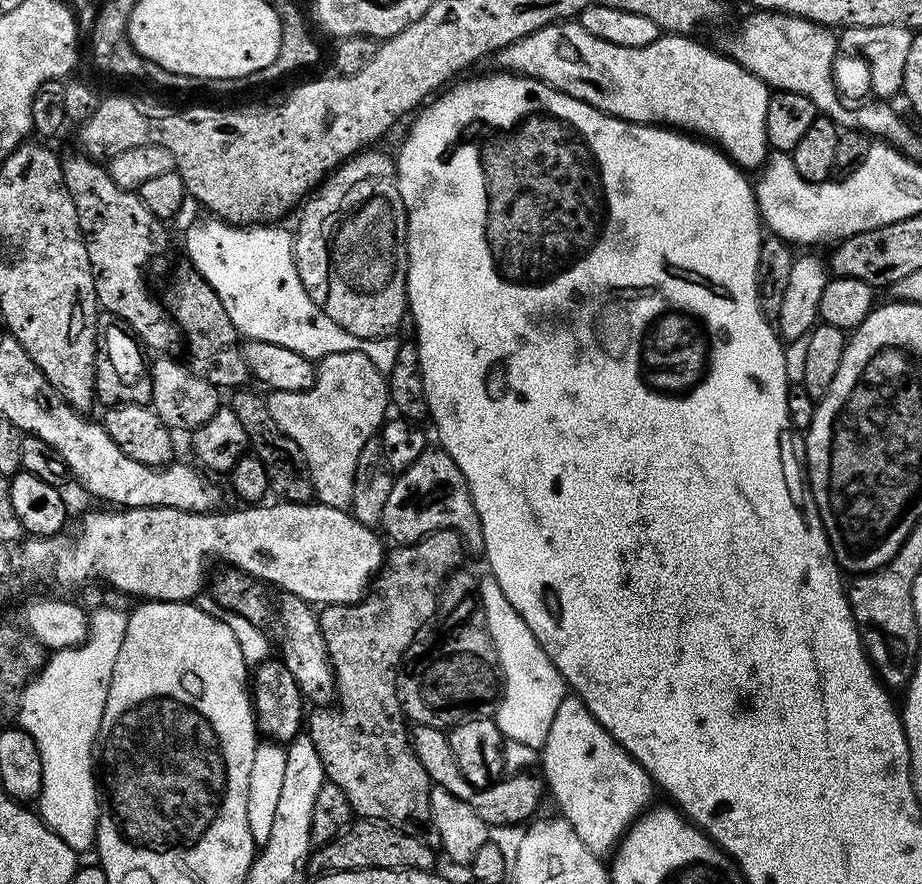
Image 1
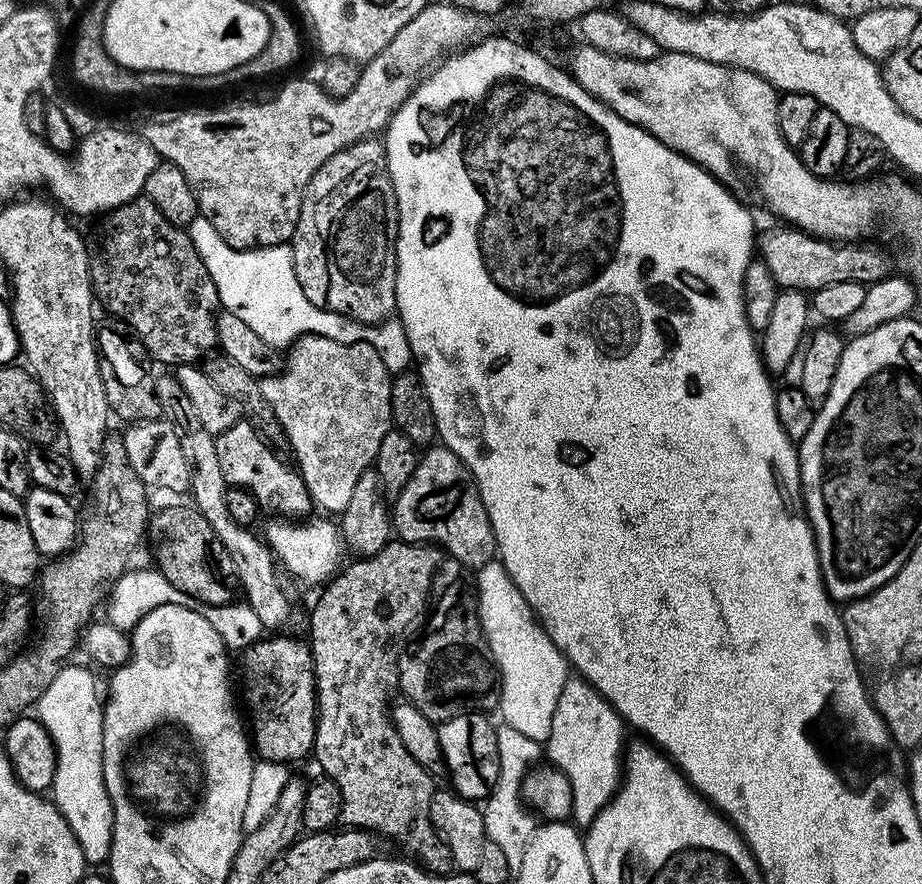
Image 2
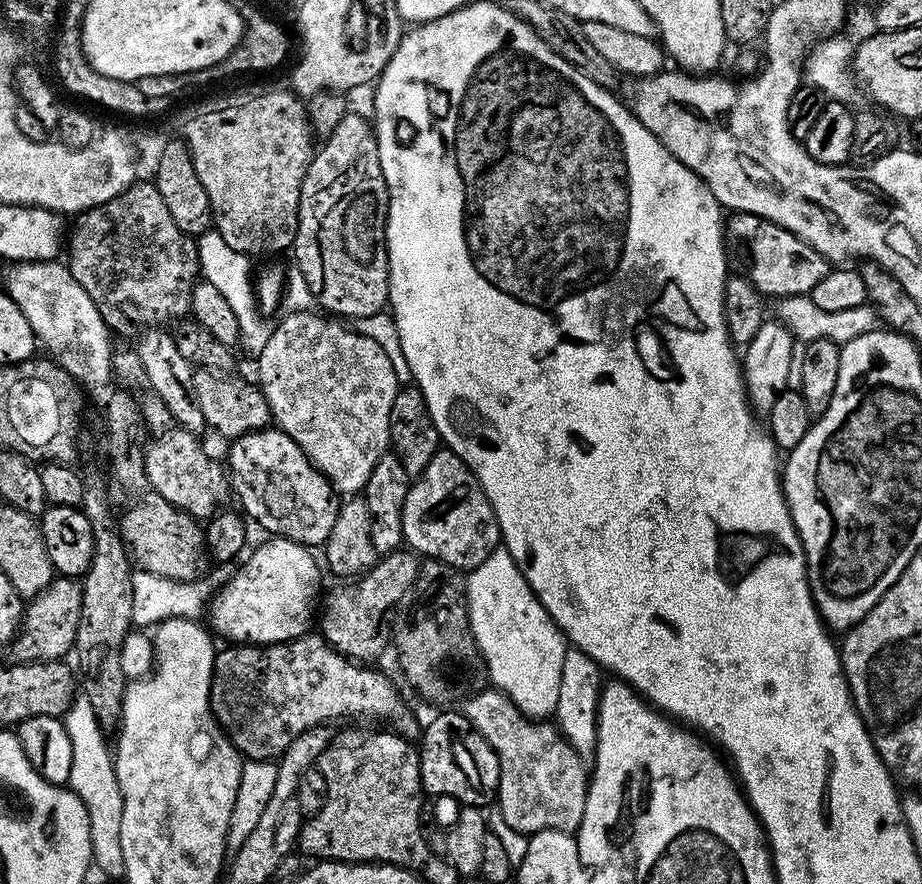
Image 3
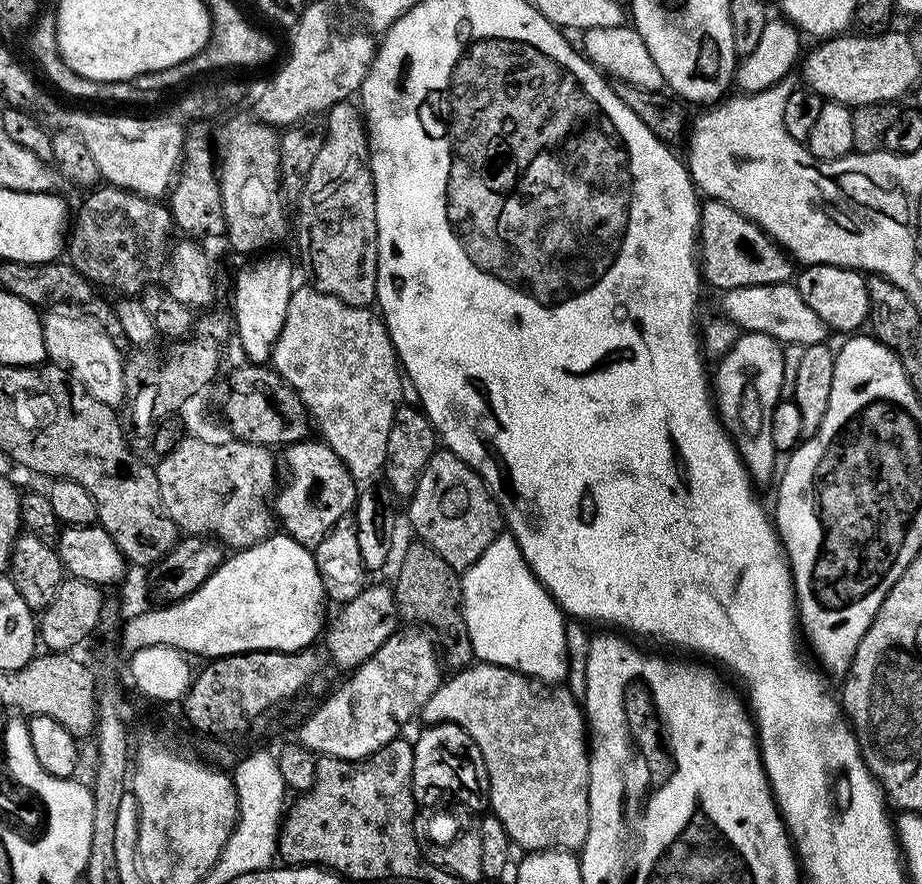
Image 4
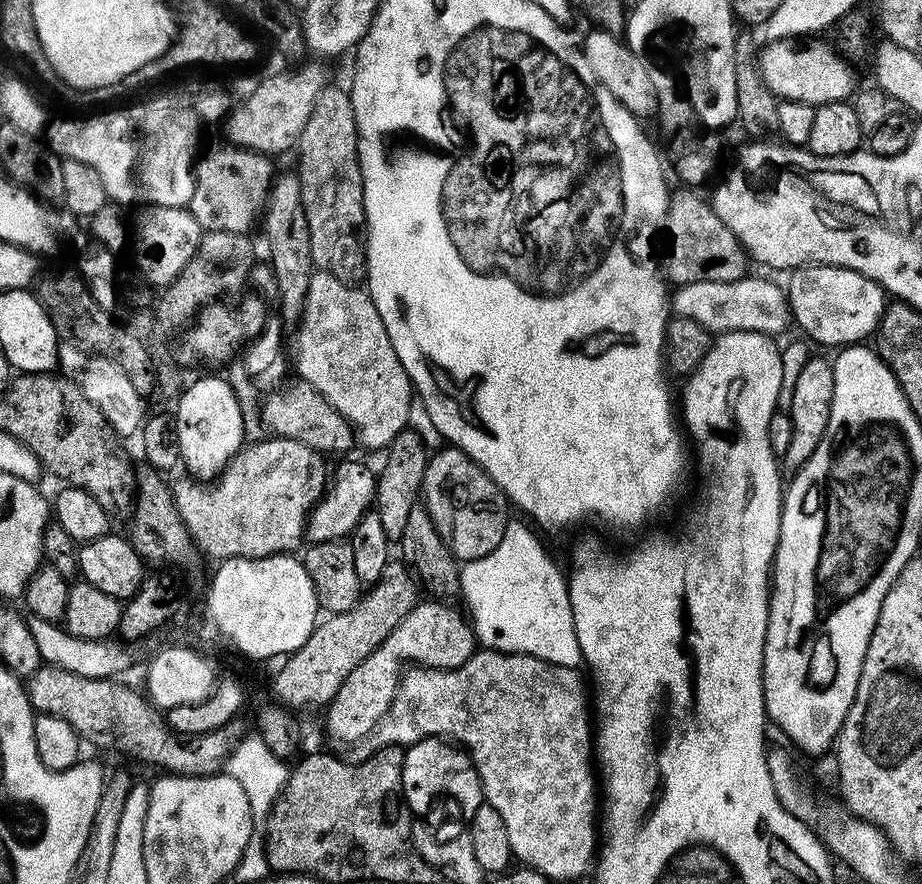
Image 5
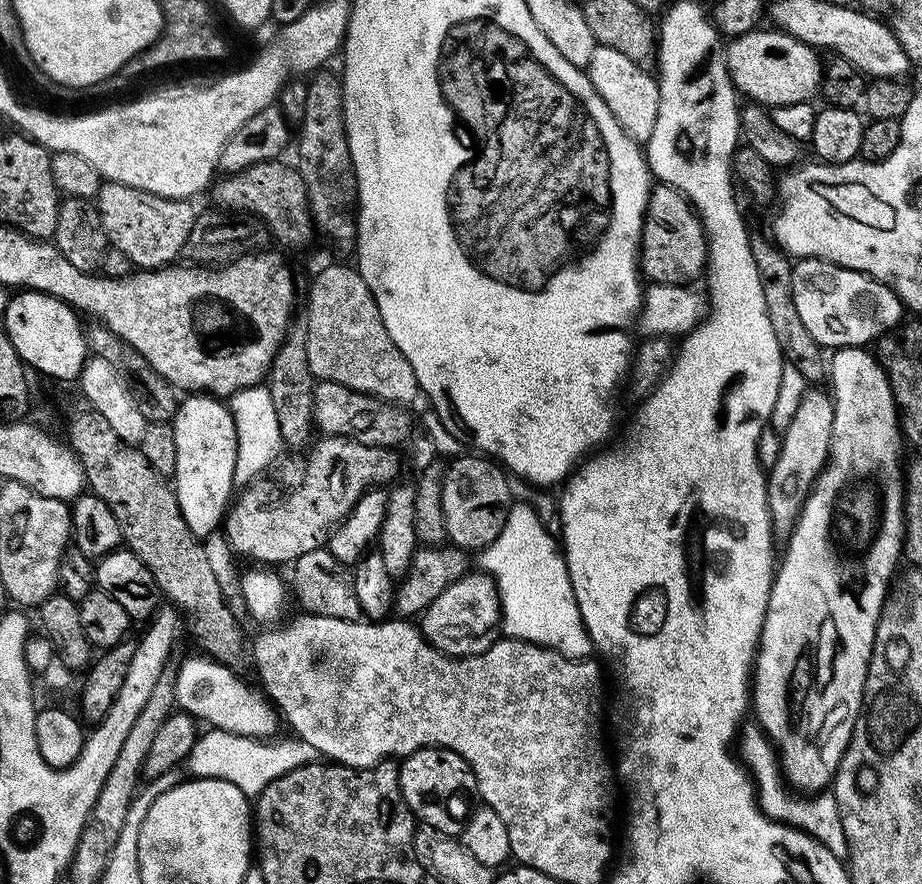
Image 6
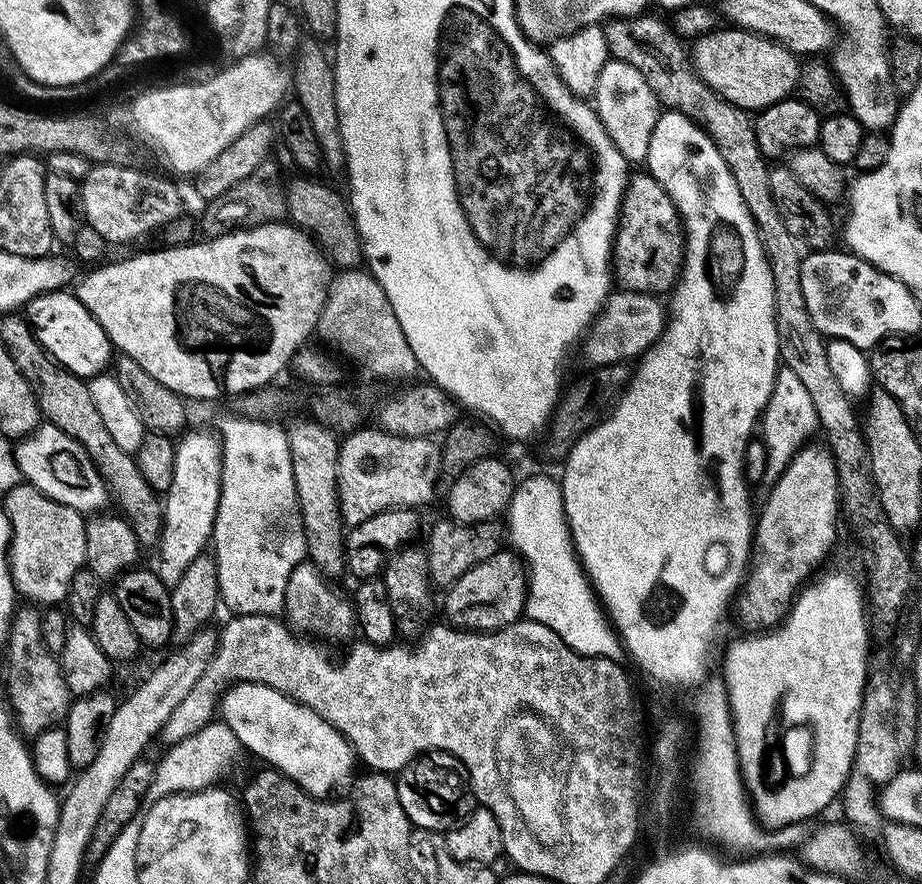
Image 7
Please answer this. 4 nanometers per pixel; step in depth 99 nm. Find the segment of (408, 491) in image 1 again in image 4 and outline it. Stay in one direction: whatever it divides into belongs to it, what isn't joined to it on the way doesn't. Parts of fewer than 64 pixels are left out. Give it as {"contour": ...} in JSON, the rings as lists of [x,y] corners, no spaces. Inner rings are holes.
{"contour":[[[437,450],[426,462],[418,490],[406,508],[413,530],[420,535],[417,537],[457,570],[476,564],[486,554],[486,546],[502,535],[502,513],[492,491],[466,461],[447,450]]]}

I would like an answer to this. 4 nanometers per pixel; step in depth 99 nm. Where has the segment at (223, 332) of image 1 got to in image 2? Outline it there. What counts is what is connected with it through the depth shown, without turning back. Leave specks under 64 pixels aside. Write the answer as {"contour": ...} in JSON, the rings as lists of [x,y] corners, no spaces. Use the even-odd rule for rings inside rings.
{"contour":[[[146,195],[107,213],[104,224],[104,257],[92,269],[92,290],[97,301],[104,303],[109,317],[124,320],[140,341],[141,349],[160,364],[199,365],[217,347],[216,317],[221,311],[218,286],[202,262],[187,231],[170,222]]]}

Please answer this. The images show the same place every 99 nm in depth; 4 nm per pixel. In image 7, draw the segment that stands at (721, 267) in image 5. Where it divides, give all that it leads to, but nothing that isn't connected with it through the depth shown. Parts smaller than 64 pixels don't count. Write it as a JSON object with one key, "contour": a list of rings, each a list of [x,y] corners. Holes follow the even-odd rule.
{"contour":[[[647,171],[629,175],[616,239],[612,241],[615,283],[625,292],[671,293],[684,266],[684,241],[684,223],[670,194]]]}

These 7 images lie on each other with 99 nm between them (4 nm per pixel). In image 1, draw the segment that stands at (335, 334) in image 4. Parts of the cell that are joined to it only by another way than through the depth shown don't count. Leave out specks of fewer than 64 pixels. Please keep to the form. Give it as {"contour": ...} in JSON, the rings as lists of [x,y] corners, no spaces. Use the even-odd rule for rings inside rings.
{"contour":[[[361,352],[328,354],[315,367],[316,380],[309,389],[301,392],[269,391],[267,404],[281,430],[294,438],[302,454],[306,454],[316,491],[315,499],[319,503],[348,510],[354,498],[354,470],[358,466],[358,454],[362,454],[362,446],[366,446],[366,442],[381,431],[381,425],[389,415],[387,412],[390,412],[388,382],[385,373],[380,372],[378,366],[374,366],[374,362]]]}

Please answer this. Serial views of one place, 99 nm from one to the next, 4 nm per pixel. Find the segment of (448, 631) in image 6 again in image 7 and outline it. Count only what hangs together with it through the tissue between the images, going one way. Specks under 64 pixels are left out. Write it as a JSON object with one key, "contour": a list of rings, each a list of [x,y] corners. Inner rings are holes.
{"contour":[[[502,548],[484,559],[447,589],[444,602],[451,625],[469,631],[500,631],[521,619],[527,605],[527,569],[517,553]]]}

